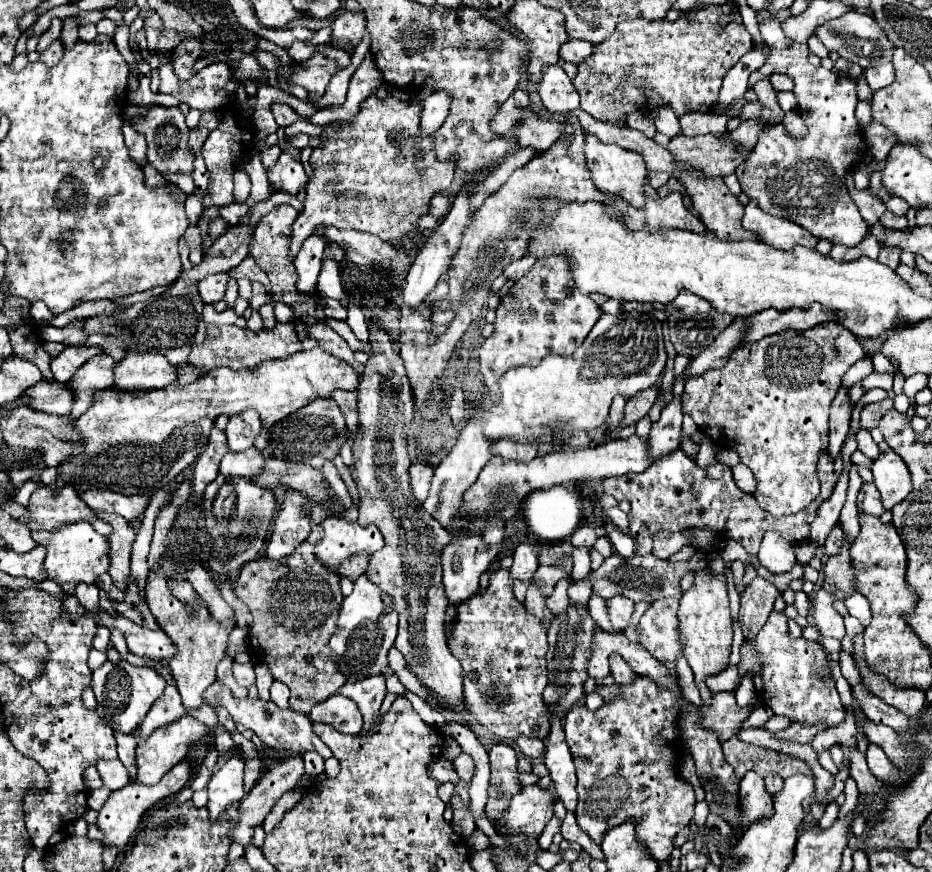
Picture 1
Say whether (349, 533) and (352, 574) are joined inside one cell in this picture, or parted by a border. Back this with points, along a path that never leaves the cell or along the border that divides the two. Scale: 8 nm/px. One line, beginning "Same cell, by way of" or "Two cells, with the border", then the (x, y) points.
Two cells, with the border (340, 575), (339, 570), (341, 564), (347, 558), (352, 558), (355, 554), (358, 554), (360, 551), (365, 551), (370, 557)

